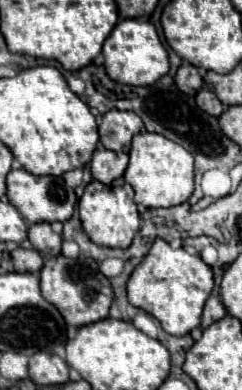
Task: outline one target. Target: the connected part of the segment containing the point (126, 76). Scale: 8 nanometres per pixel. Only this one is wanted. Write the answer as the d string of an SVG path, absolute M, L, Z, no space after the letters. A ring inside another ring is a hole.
M122 19L118 25L112 29L110 37L104 41L102 49L106 57L106 71L108 75L126 85L152 85L160 77L164 77L170 71L170 61L168 61L168 51L164 49L156 27L146 21L146 19Z

